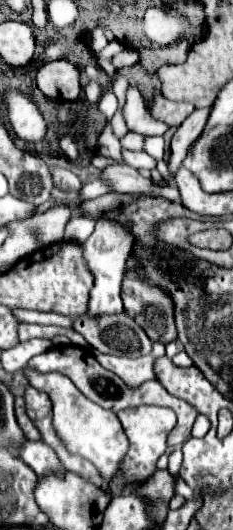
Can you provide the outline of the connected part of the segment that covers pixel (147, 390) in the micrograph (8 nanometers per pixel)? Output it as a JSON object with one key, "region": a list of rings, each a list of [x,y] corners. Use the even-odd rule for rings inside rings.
{"region":[[[65,345],[65,347],[53,347],[53,349],[47,349],[45,353],[41,355],[35,355],[29,363],[27,363],[29,369],[37,369],[39,373],[49,373],[49,371],[57,371],[57,373],[63,373],[67,375],[73,385],[87,397],[91,399],[93,403],[105,407],[105,409],[111,409],[111,411],[121,411],[125,407],[139,407],[141,403],[143,405],[157,405],[157,407],[169,407],[175,411],[177,415],[177,425],[175,429],[169,433],[169,441],[167,445],[169,447],[179,447],[183,445],[189,437],[191,437],[191,427],[195,423],[195,417],[197,417],[197,409],[193,409],[193,405],[189,405],[187,401],[181,401],[179,397],[173,397],[171,393],[167,393],[167,389],[159,383],[159,381],[145,381],[143,385],[139,385],[137,389],[133,389],[131,385],[125,385],[125,381],[121,381],[115,373],[103,369],[97,359],[93,357],[93,353],[87,349],[81,349],[81,347],[75,347],[75,345]]]}

